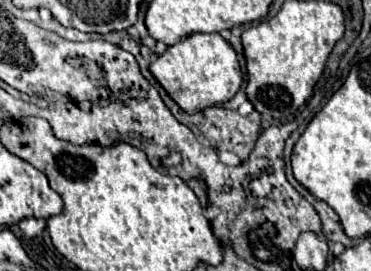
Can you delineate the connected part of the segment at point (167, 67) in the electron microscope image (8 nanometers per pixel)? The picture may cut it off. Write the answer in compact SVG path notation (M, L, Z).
M190 34L150 62L150 72L168 96L188 114L228 102L242 84L242 70L232 46L220 34Z

